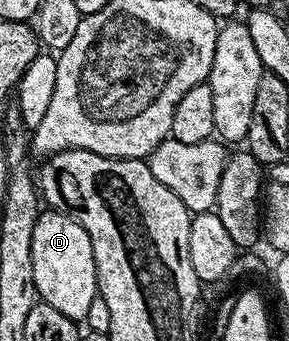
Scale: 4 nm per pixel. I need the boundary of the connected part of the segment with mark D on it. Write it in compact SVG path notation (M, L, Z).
M40 211L37 226L33 226L33 278L39 300L61 310L71 320L83 322L97 294L95 259L89 234L66 212Z

